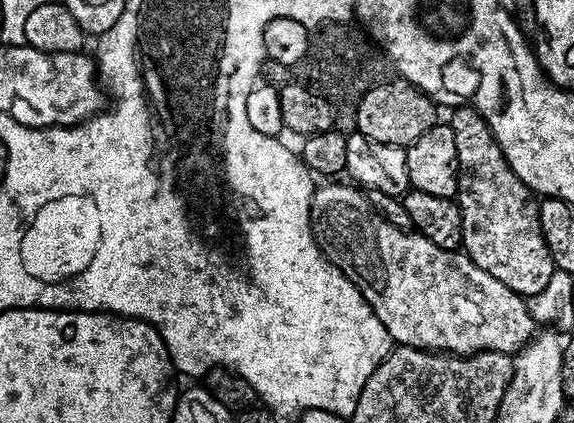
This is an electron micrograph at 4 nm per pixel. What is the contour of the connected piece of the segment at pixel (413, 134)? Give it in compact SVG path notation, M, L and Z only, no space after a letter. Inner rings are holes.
M404 79L389 80L382 80L380 85L371 87L361 96L361 102L355 106L355 129L367 139L375 139L375 143L407 147L415 143L423 131L438 124L439 109L422 89L416 89L411 82Z

